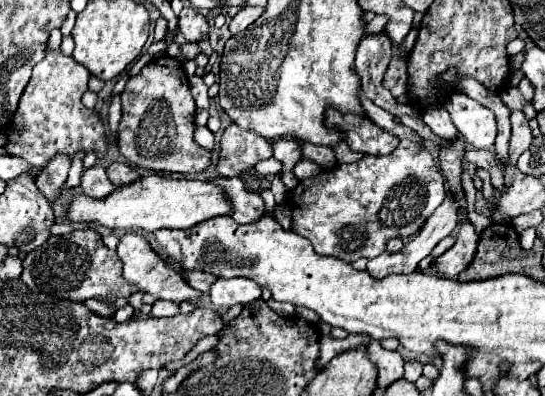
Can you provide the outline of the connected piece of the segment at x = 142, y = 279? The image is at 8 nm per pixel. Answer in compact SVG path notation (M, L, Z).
M127 233L127 235L123 235L121 239L119 239L119 245L117 245L117 255L119 255L119 259L123 261L123 277L129 281L129 283L135 283L135 285L139 285L139 289L141 291L145 291L145 293L151 293L151 295L155 295L155 297L159 297L159 299L169 299L169 301L175 301L175 303L181 303L181 301L197 301L199 297L201 297L201 293L197 293L195 289L191 289L185 281L183 281L183 277L181 277L181 273L173 267L173 265L169 265L161 255L157 255L153 249L151 249L151 245L147 243L147 239L143 237L143 235L139 235L139 233Z

